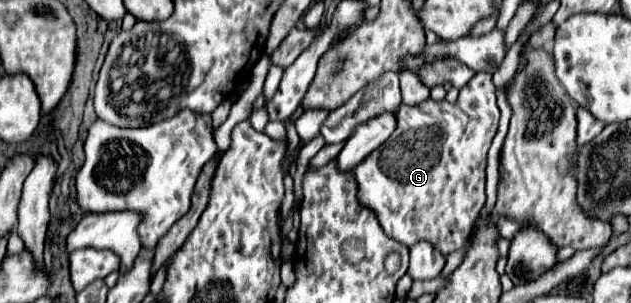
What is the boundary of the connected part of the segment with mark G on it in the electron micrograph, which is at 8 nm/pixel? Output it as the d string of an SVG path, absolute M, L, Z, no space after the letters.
M477 73L469 85L459 89L455 105L447 101L427 99L421 105L401 105L397 111L397 129L381 143L357 169L353 169L357 181L359 203L373 211L387 237L405 247L413 247L419 241L431 243L443 255L461 249L473 229L485 205L485 165L491 139L497 131L499 107L495 103L495 85L489 73Z

